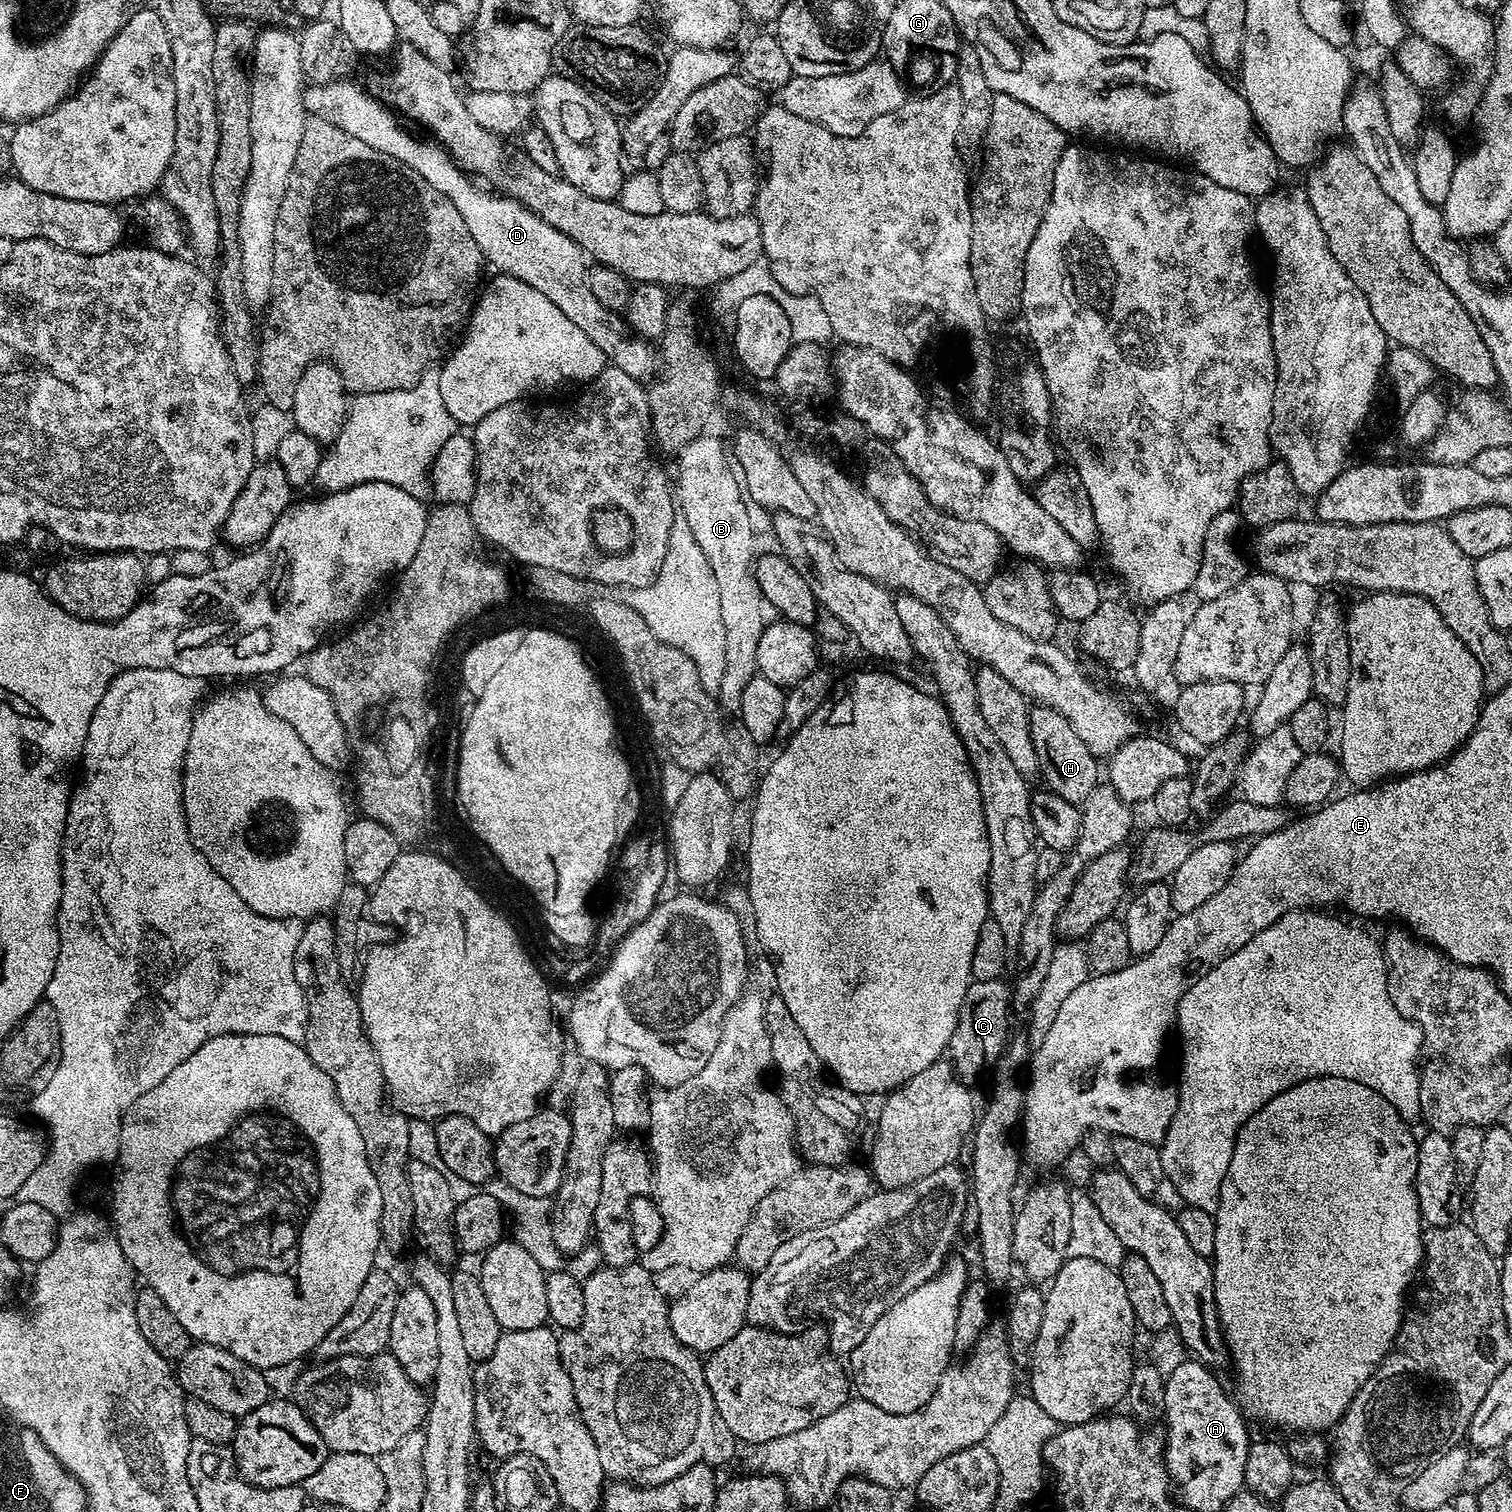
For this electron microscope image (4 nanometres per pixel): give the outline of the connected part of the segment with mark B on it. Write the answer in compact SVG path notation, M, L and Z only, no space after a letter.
M705 434L687 444L678 453L678 460L680 460L678 508L690 526L690 534L694 534L694 542L698 542L698 546L702 548L702 554L706 554L706 562L710 562L714 582L718 582L718 606L722 606L722 630L726 630L726 670L722 670L718 704L725 713L736 714L739 713L742 702L742 690L746 690L750 678L754 678L758 674L756 671L758 638L762 638L766 627L766 619L764 620L766 605L756 581L754 551L752 552L754 533L747 518L749 505L746 503L745 495L739 490L738 476L730 463L730 456L726 448L725 452L723 446L711 434Z

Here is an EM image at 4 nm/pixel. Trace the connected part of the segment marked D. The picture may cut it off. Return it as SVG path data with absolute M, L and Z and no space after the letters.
M346 79L309 87L304 93L305 109L313 117L329 120L334 126L346 130L346 134L354 134L354 138L366 142L366 146L374 146L374 150L390 154L390 158L402 162L407 168L413 168L421 178L430 182L430 186L434 186L434 190L446 194L446 198L458 206L458 214L462 214L485 261L491 267L493 264L497 273L518 278L526 282L526 286L534 286L538 294L546 294L546 298L550 298L550 302L554 302L554 306L558 306L558 310L562 310L562 314L566 314L566 318L570 318L570 322L574 322L574 326L578 326L578 330L582 330L586 338L590 338L590 342L594 342L594 346L604 352L611 367L626 370L630 378L641 382L647 381L652 371L657 371L658 356L653 345L647 339L633 334L617 313L606 310L602 302L594 298L594 290L590 290L588 281L589 265L584 264L585 253L575 240L562 234L562 230L550 226L550 222L517 200L481 186L455 163L447 149L431 139L419 140L411 136L396 121L398 116L392 108L377 99L371 91L363 92L358 85Z

